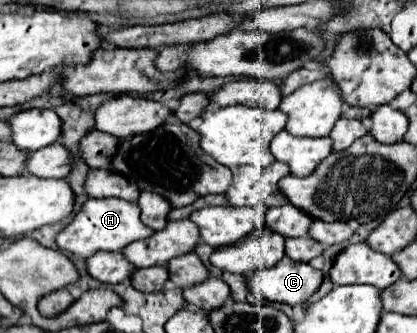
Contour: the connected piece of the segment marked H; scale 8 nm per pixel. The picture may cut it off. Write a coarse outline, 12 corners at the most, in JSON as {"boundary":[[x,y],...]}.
{"boundary":[[90,198],[56,236],[90,258],[120,252],[154,230],[136,202]]}

